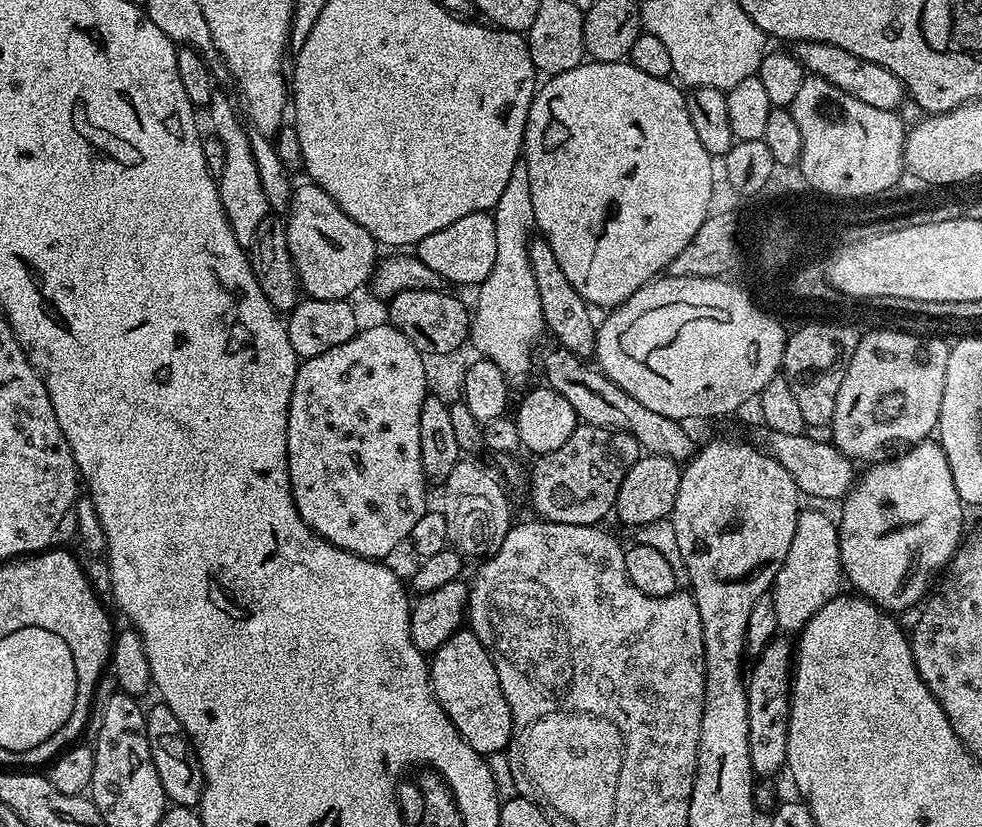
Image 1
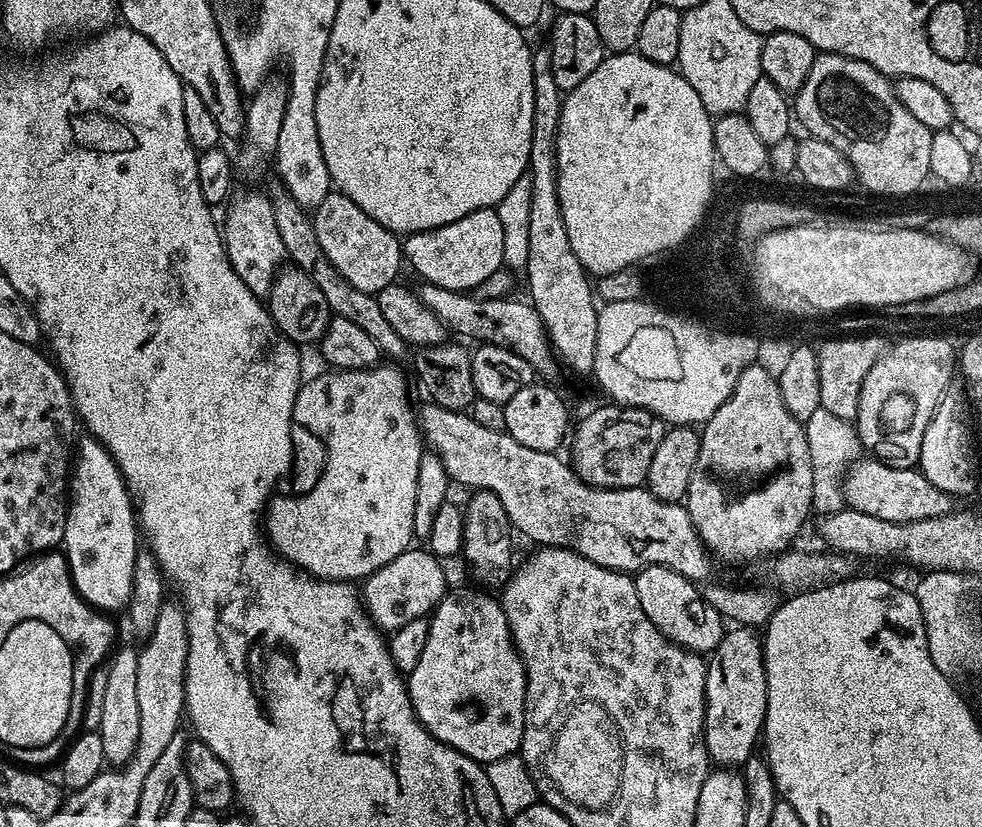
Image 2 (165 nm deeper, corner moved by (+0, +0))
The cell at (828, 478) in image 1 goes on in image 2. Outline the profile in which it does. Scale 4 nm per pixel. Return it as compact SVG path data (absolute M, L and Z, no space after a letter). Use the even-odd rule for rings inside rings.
M861 458L848 467L842 481L842 500L847 507L862 510L862 514L886 518L886 522L895 524L946 516L954 508L953 497L938 490L938 486L929 482L923 472L915 467L895 468L875 458Z

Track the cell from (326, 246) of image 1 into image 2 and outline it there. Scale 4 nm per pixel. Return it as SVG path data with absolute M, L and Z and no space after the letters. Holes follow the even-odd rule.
M333 190L314 210L312 216L314 230L318 230L318 242L326 258L357 290L378 293L386 286L397 283L402 268L402 240L399 235L386 226L374 222L370 214L366 214L350 198L346 198L340 191Z

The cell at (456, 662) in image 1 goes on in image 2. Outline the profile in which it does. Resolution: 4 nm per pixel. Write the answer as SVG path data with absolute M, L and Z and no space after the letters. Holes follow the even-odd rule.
M469 587L445 592L432 609L426 647L422 649L418 666L407 673L406 683L410 702L424 729L434 734L438 742L487 766L520 751L526 722L526 670L512 641L503 603L497 597L495 600L487 596L489 593L479 587Z

